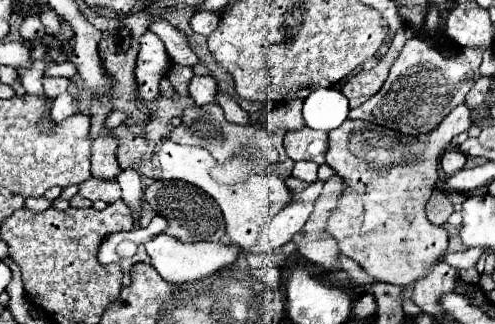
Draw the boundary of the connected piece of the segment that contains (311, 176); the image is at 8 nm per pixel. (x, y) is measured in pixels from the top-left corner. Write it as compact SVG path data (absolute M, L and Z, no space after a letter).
M299 161L293 167L293 177L311 183L311 181L317 181L317 169L319 165L315 161Z

